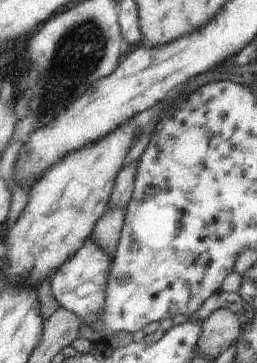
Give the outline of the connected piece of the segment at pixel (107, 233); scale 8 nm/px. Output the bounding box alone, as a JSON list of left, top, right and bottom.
[92,208,125,257]

